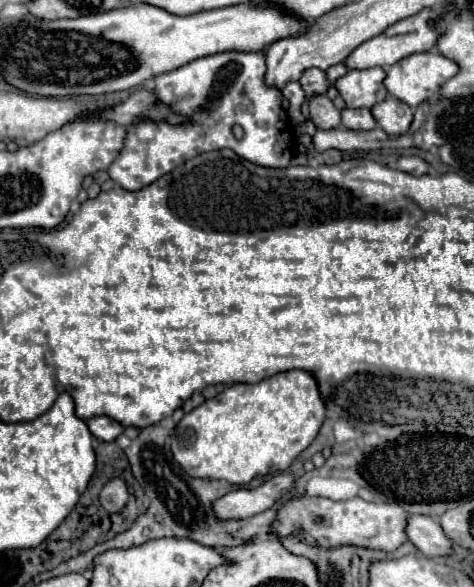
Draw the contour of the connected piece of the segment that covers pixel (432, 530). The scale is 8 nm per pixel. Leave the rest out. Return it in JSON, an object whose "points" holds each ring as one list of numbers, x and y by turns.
{"points":[[409,516,407,536,411,544,429,558,445,558,453,554,451,540,445,536,441,524,431,516]]}

